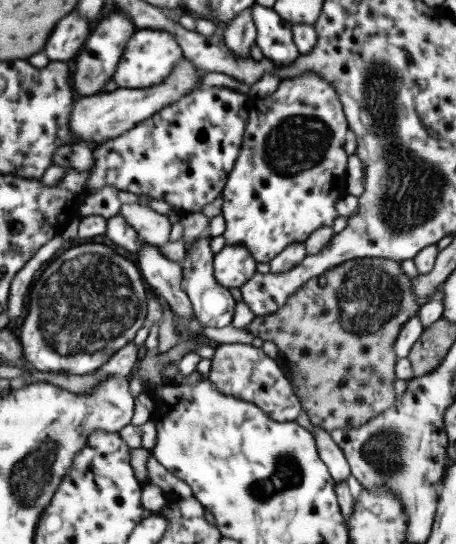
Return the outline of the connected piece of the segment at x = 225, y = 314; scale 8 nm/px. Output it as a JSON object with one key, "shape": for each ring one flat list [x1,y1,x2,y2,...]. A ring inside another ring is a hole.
{"shape":[[209,233,199,237,199,241,196,241,195,246,181,263,184,268,184,286,186,293,192,300,194,312,204,326,207,328,225,328,225,326,232,324,237,302,233,300,233,294,229,292,229,289,217,280,214,269,216,254,213,252,211,243,212,237]]}

